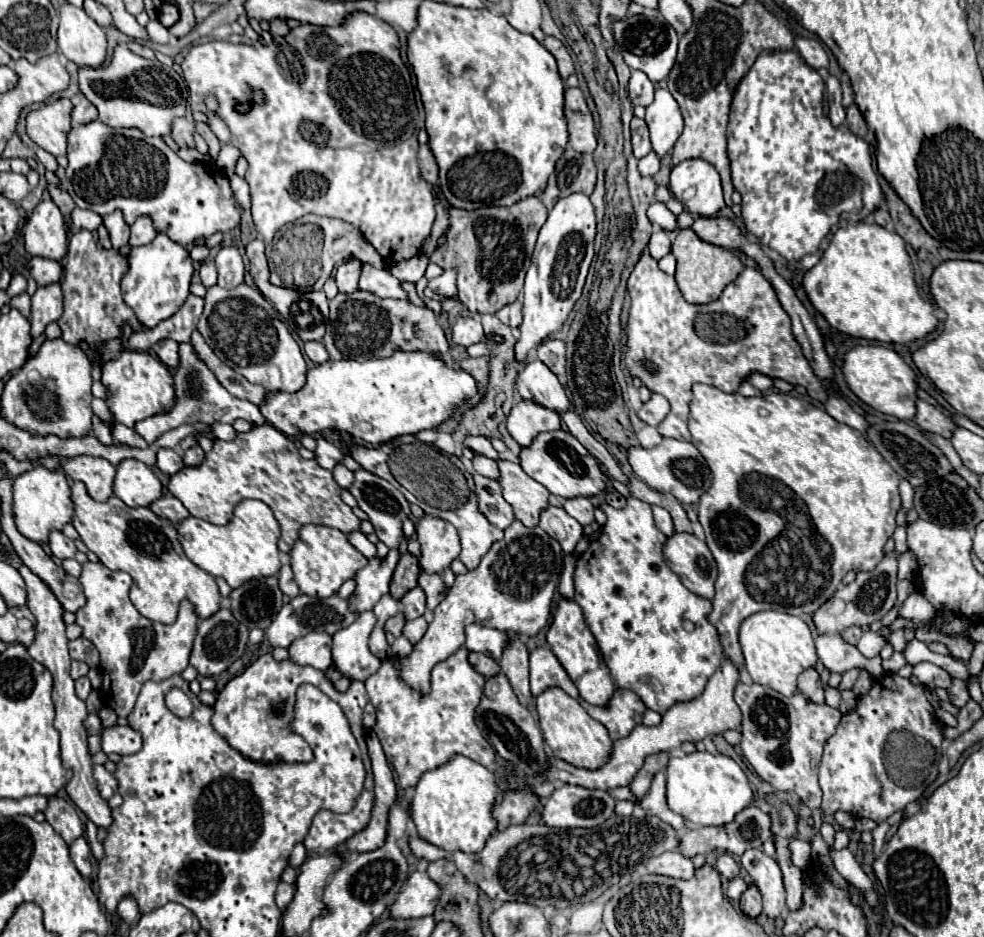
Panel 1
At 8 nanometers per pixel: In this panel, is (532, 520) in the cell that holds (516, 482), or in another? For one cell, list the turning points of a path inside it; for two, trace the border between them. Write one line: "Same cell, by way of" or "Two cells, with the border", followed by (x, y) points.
Same cell, by way of (534, 506), (535, 519)

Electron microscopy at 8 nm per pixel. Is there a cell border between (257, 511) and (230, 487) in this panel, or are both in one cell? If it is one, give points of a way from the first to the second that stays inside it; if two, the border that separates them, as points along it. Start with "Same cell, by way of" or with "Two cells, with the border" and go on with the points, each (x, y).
Two cells, with the border (229, 523), (234, 517), (236, 506), (242, 500), (254, 499), (260, 500), (260, 502), (264, 502), (264, 504), (270, 507), (280, 528)

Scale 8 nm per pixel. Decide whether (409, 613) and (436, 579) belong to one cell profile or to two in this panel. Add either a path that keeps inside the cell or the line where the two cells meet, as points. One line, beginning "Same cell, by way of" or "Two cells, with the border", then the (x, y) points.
Two cells, with the border (418, 585), (426, 593), (427, 614)

